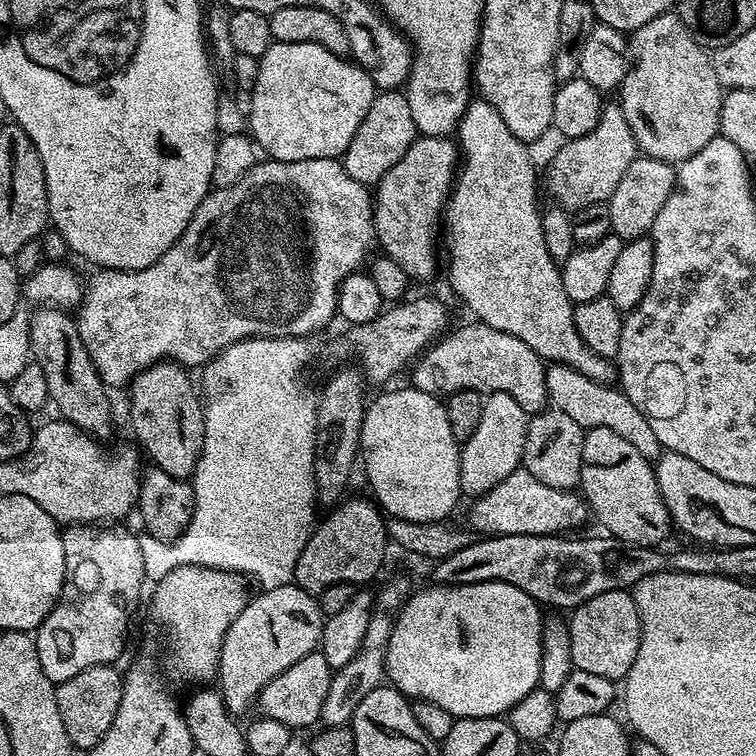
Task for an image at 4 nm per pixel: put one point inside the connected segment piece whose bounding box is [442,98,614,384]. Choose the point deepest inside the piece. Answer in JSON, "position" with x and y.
{"position":[498,264]}

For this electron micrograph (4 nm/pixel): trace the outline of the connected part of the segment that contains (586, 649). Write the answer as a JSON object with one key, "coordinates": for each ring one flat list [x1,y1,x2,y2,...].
{"coordinates":[[627,589,606,591,588,599,571,611,568,621,571,660,577,671,597,674,613,682,628,675,641,642,641,618,636,599]]}

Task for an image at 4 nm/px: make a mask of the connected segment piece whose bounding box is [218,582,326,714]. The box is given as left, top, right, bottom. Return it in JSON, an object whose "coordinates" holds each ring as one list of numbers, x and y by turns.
{"coordinates":[[295,582,278,586,269,592,253,595,247,606,234,618,220,651,218,691,229,712,239,714,257,703,260,691,282,670,290,670,298,658,317,651,324,629,325,615,313,593,299,588]]}

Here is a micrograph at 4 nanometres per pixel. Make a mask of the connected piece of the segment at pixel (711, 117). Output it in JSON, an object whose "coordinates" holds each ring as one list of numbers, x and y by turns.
{"coordinates":[[667,11,658,18,651,19,646,25,639,27,636,32,631,33,629,41,629,55,632,63,629,65,628,73,625,76,622,85,619,87,618,97,619,103,626,114,626,120,630,124,631,132,635,136,637,149,643,155,650,158,658,158,665,160,667,164,676,166,681,160,689,160,694,154,698,154,698,150,702,150,702,146,706,146,706,142,710,142,713,138,719,135,720,118,721,118,721,102,723,100,724,89,718,82,718,76,714,71,711,53,700,43,698,38,693,34,691,27,681,19,679,13]]}

